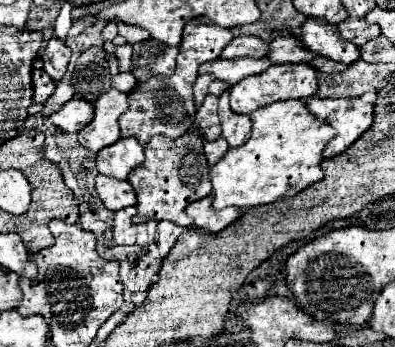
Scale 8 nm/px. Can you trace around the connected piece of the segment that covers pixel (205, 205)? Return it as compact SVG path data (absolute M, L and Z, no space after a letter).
M206 196L206 198L186 206L186 214L194 220L192 228L218 232L218 230L224 230L226 226L230 226L234 220L238 220L242 216L242 210L238 210L238 208L224 208L220 212L212 210L210 198L212 196Z

